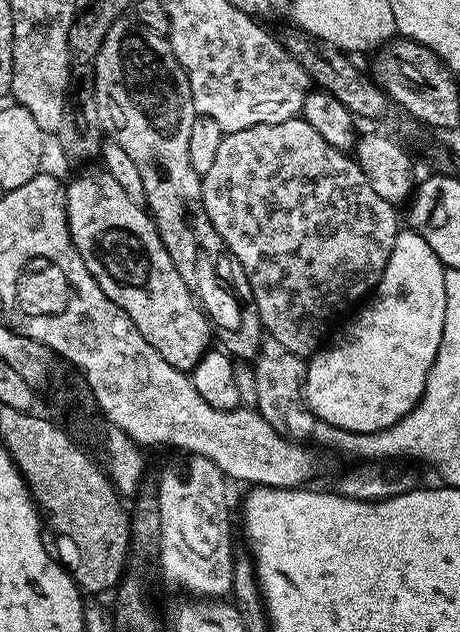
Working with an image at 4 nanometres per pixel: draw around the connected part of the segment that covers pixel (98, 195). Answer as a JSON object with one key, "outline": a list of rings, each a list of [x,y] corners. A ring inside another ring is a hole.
{"outline":[[[98,171],[94,177],[77,177],[68,182],[65,185],[65,210],[73,246],[79,251],[87,271],[91,271],[95,283],[99,283],[103,295],[129,316],[139,335],[143,335],[143,339],[147,339],[147,343],[151,343],[151,347],[155,347],[171,367],[192,371],[201,362],[201,356],[209,352],[215,334],[193,292],[187,283],[183,283],[183,275],[179,275],[171,255],[167,255],[167,247],[163,247],[163,239],[152,217],[142,206],[131,203],[123,187],[119,187],[119,183],[104,171]]]}

